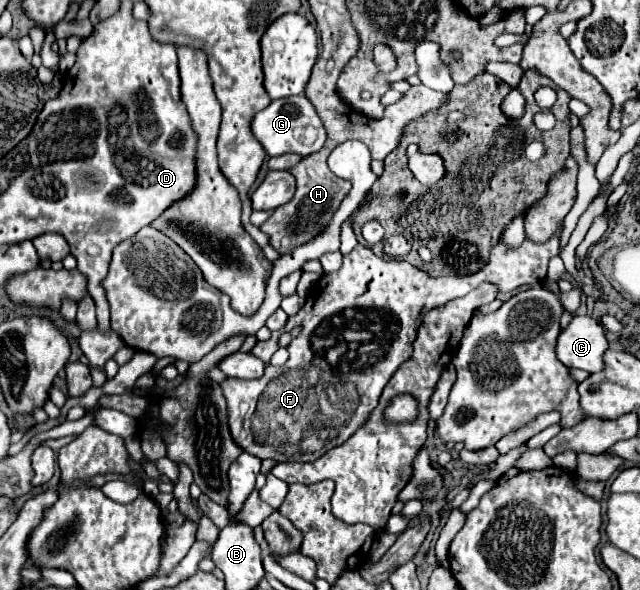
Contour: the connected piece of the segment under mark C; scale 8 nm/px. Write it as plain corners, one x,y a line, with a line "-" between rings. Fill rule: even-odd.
573,316
567,328
563,328
557,336
555,352
557,358
567,366
567,368
581,368
587,372
597,372
603,368
603,352
609,348
607,338
605,338
605,328
601,322
593,320
591,316

